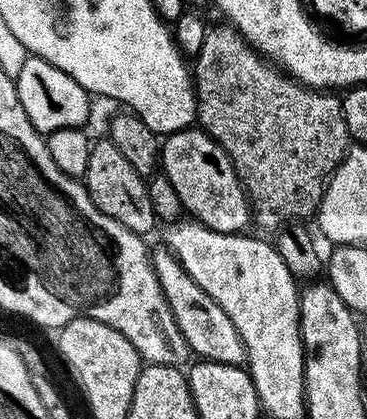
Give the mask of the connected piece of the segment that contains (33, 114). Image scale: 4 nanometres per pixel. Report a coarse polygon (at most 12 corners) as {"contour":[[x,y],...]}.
{"contour":[[27,56],[16,85],[39,134],[82,128],[91,95]]}

